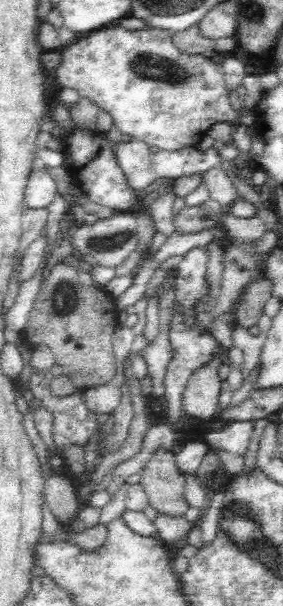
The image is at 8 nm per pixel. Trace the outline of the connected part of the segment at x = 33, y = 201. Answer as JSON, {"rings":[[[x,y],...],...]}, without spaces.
{"rings":[[[36,166],[27,180],[24,193],[24,204],[30,210],[47,208],[57,194],[57,184],[43,167]]]}

